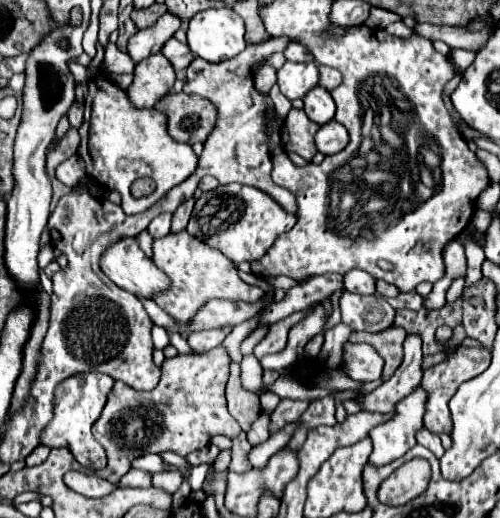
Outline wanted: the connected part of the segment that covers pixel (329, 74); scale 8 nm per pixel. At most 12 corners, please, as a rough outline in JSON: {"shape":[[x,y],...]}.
{"shape":[[319,65],[321,87],[333,91],[341,83],[341,73]]}

